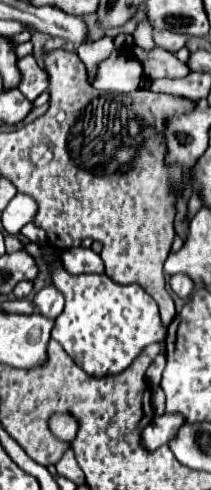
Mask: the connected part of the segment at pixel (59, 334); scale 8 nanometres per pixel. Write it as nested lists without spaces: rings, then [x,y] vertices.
[[[42,246],[42,250],[42,260],[50,268],[52,286],[64,294],[66,302],[52,328],[52,338],[62,344],[86,374],[94,378],[120,374],[146,346],[164,340],[166,328],[162,326],[158,306],[138,284],[122,286],[106,274],[74,276],[64,268],[60,256],[50,252],[46,246]]]

